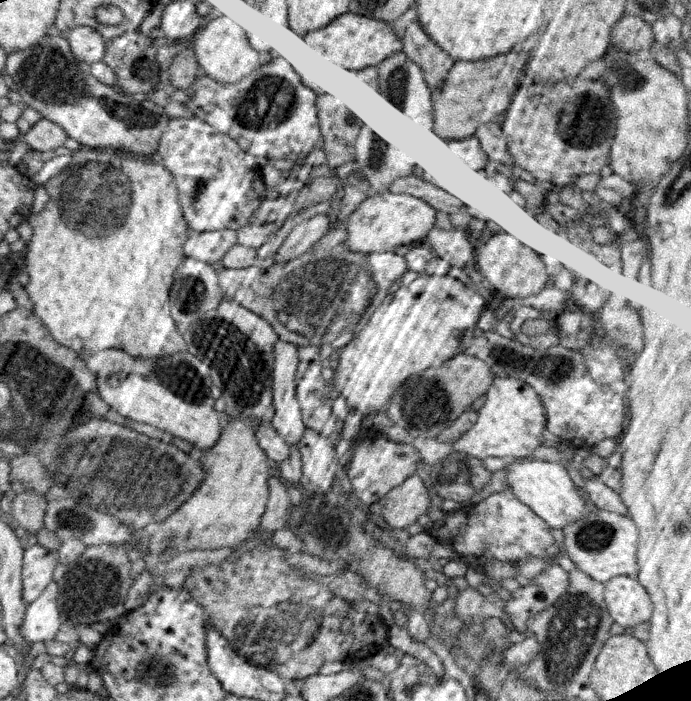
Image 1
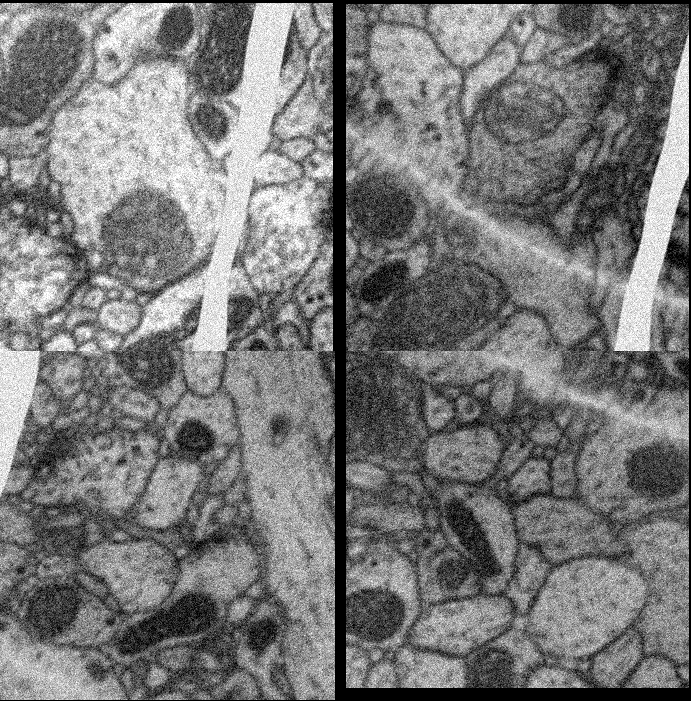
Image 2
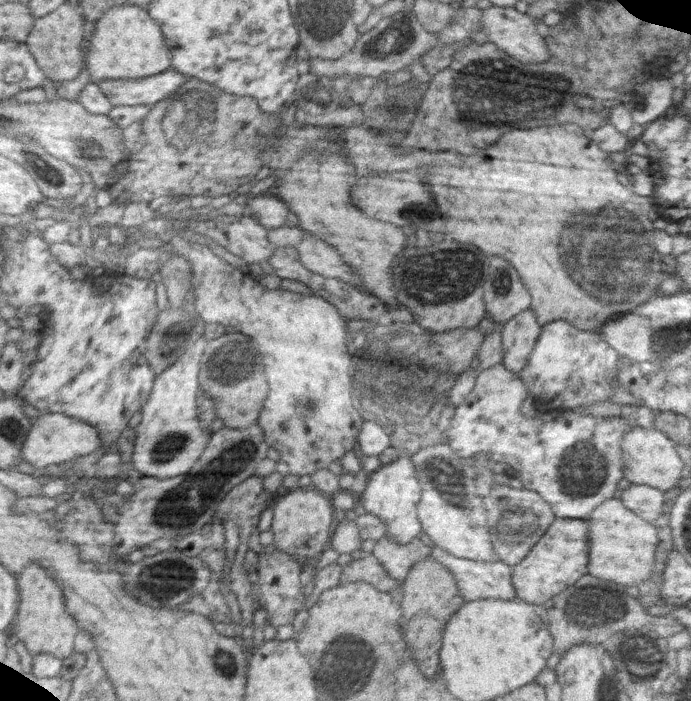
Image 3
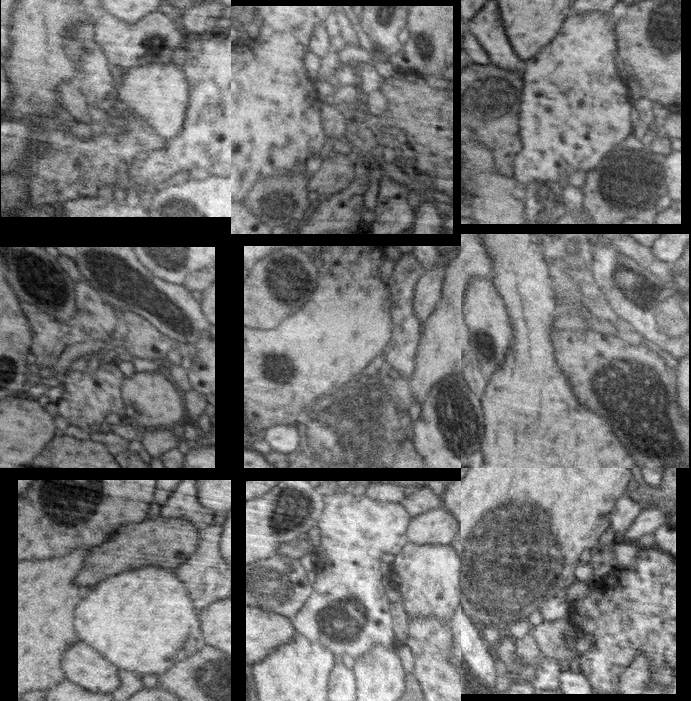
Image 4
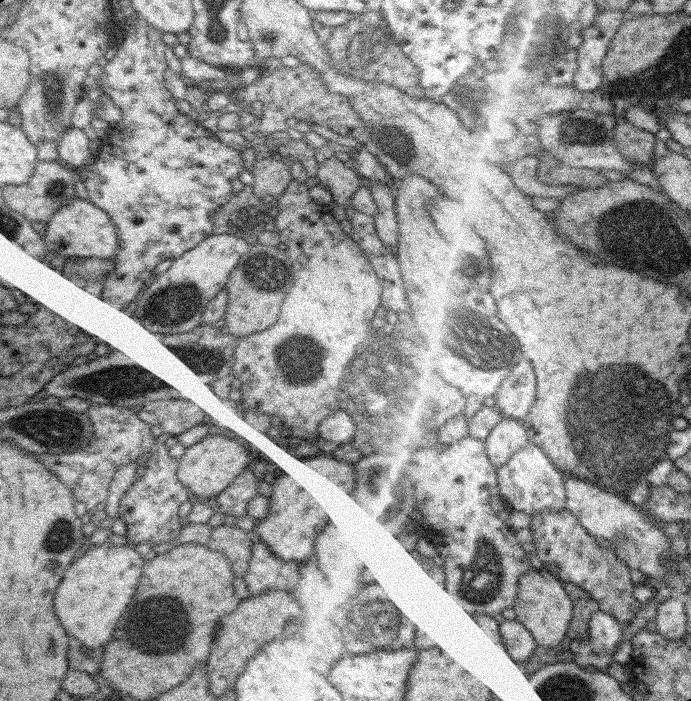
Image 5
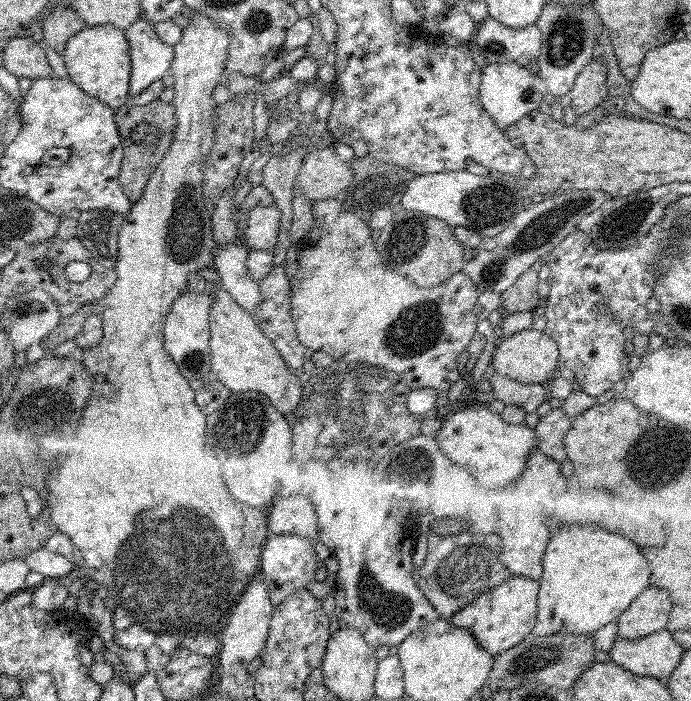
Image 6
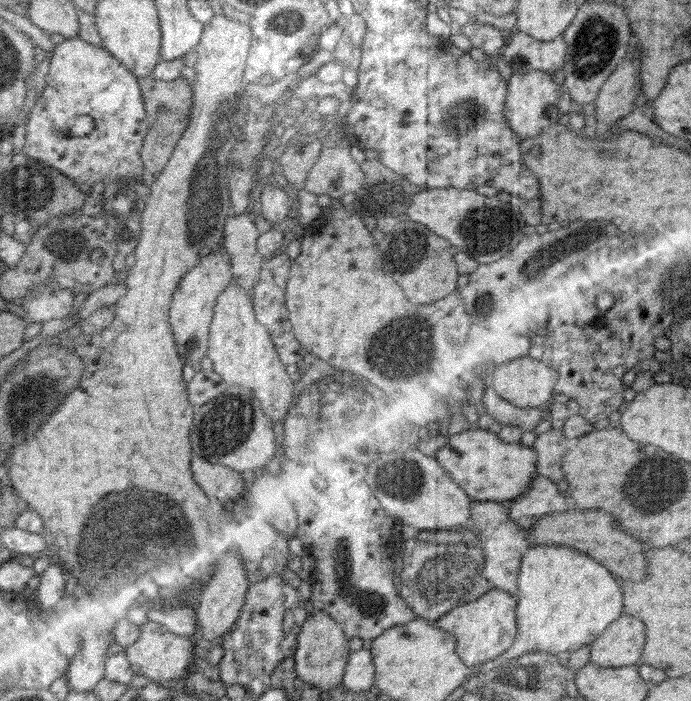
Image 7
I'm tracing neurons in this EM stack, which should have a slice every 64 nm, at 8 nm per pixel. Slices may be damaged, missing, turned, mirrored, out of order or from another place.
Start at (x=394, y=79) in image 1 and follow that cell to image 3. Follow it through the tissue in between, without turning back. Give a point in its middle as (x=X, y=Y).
(x=450, y=511)

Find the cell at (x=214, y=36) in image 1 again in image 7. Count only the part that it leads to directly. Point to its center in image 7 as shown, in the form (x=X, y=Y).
(x=323, y=651)

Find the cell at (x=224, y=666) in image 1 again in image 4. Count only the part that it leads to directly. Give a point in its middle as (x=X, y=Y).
(x=487, y=27)

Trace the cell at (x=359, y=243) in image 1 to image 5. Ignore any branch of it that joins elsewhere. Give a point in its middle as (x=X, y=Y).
(x=302, y=499)

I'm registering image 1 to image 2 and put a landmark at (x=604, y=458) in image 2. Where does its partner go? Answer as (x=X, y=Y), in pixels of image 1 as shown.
(x=540, y=150)

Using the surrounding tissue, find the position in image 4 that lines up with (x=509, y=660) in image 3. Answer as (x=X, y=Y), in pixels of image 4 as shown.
(x=131, y=641)

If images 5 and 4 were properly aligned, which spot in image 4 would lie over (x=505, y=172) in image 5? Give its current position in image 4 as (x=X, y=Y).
(x=556, y=281)

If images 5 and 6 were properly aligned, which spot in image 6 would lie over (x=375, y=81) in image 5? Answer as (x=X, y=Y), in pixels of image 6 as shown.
(x=162, y=168)

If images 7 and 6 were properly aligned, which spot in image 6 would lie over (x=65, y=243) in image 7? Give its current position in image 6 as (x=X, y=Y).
(x=44, y=262)

